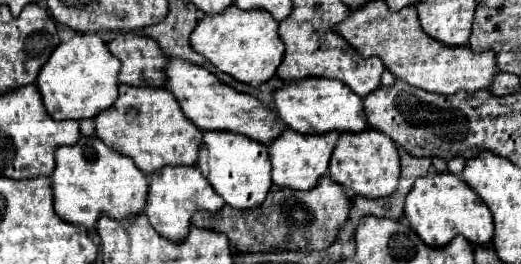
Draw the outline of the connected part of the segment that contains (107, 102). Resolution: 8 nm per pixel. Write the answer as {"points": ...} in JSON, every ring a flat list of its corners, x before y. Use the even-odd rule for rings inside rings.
{"points":[[78,33,70,41,60,43,52,51,50,59,44,63,44,67,38,73,36,87,38,87,38,91,40,91,40,95,44,99,44,107,50,113,52,119,56,119,56,121,64,121,64,119,76,119,76,121,92,119,96,113,100,113,102,109,108,109,114,103,114,99,118,95,118,77,116,77,118,71,120,71,118,59,108,51,106,43,98,35,88,35,88,33,80,35]]}

